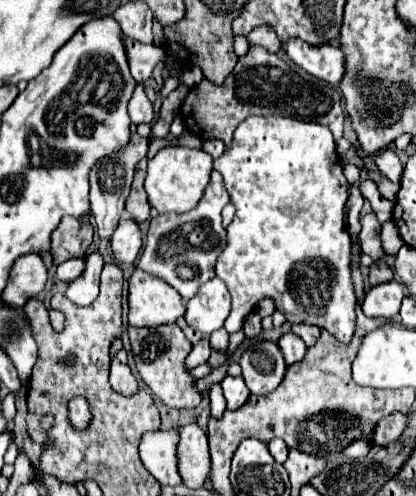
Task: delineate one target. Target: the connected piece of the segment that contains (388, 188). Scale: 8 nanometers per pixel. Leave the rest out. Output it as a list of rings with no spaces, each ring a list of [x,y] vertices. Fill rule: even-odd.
[[[370,172],[370,180],[374,180],[378,184],[378,190],[382,196],[386,196],[388,200],[396,200],[396,194],[398,194],[398,188],[400,184],[394,184],[390,182],[386,176],[378,174],[378,172]]]

